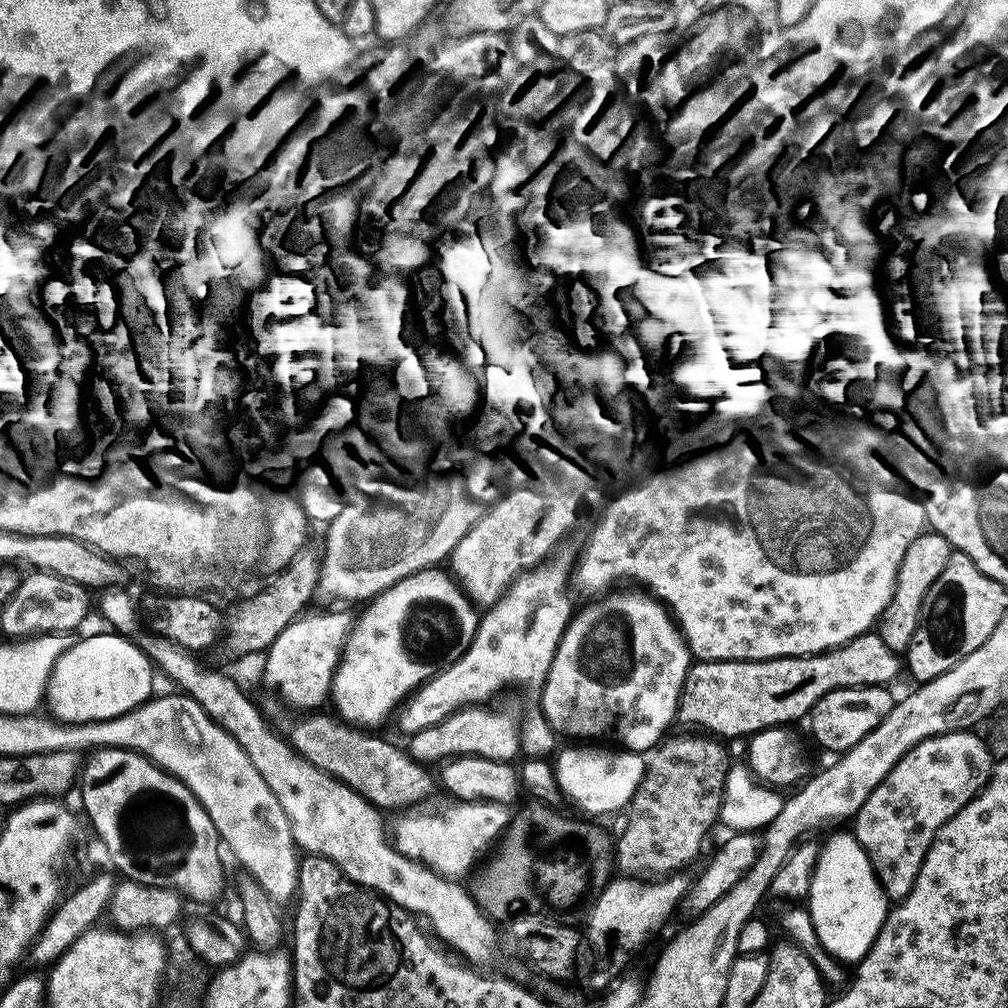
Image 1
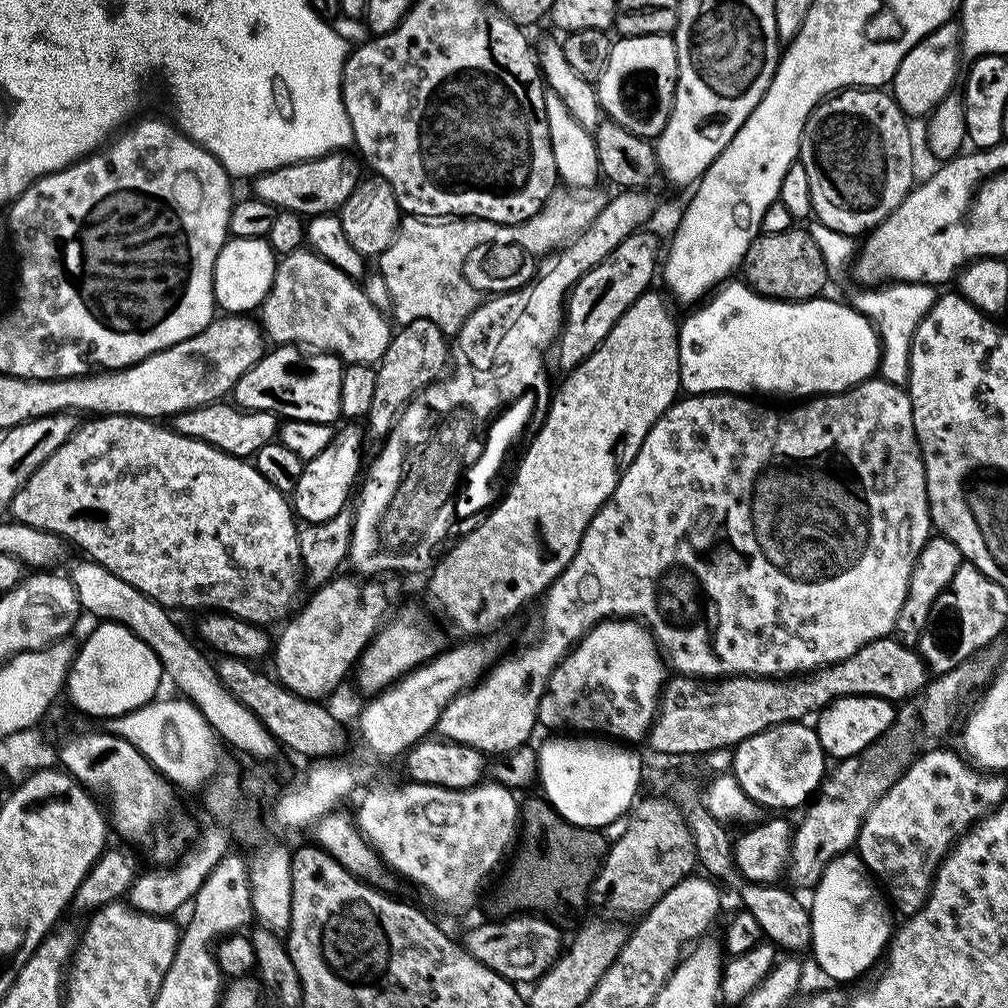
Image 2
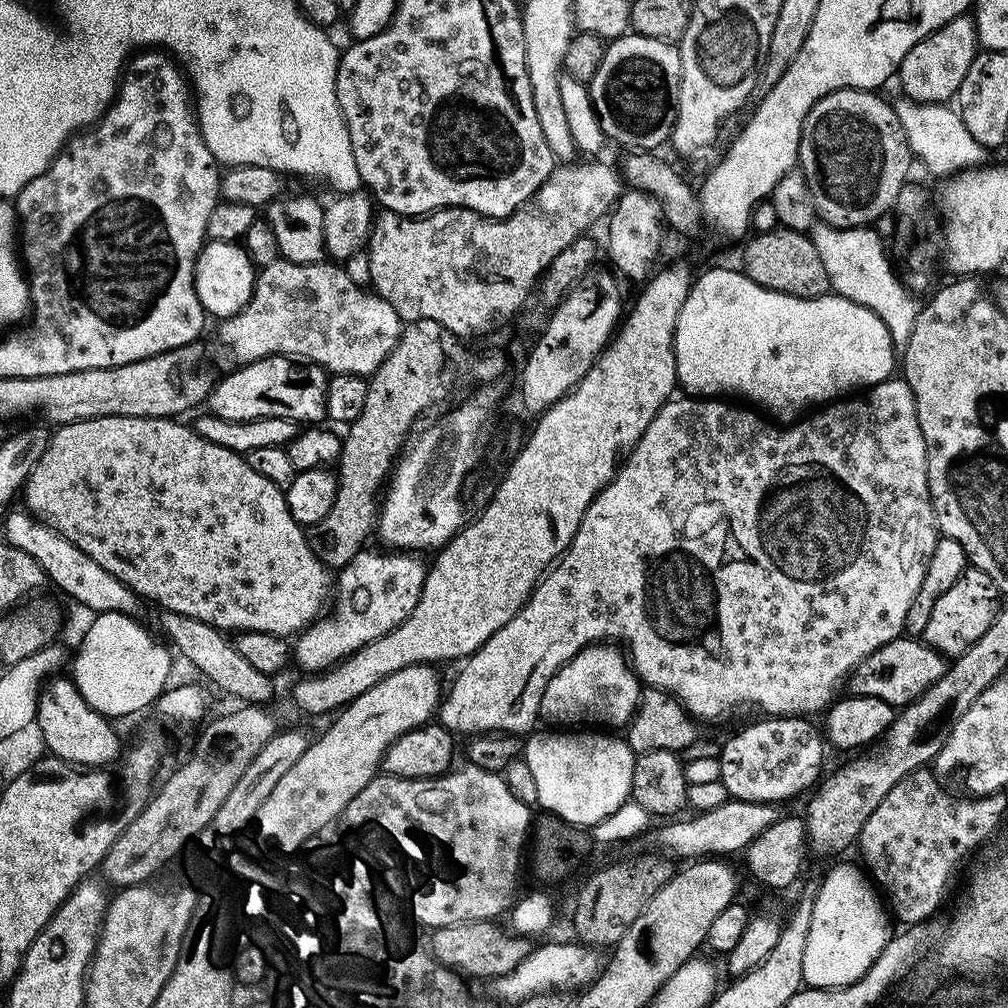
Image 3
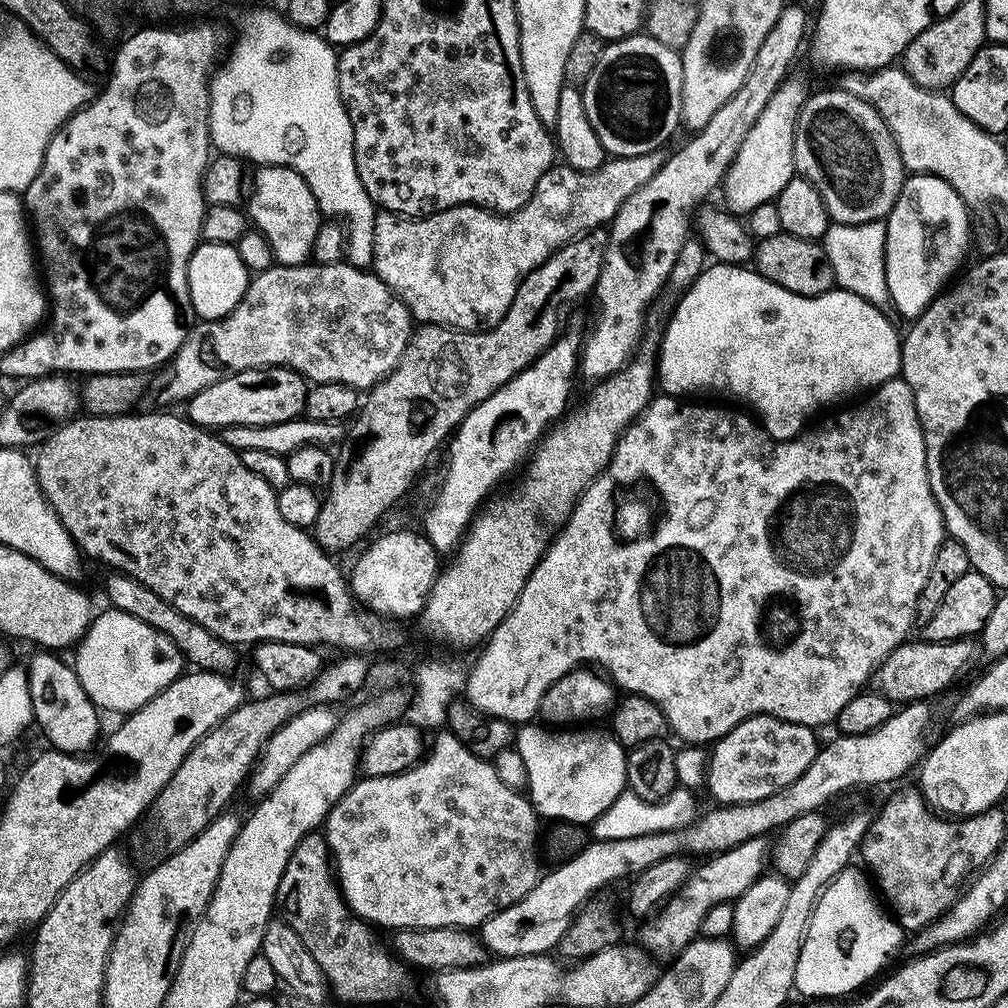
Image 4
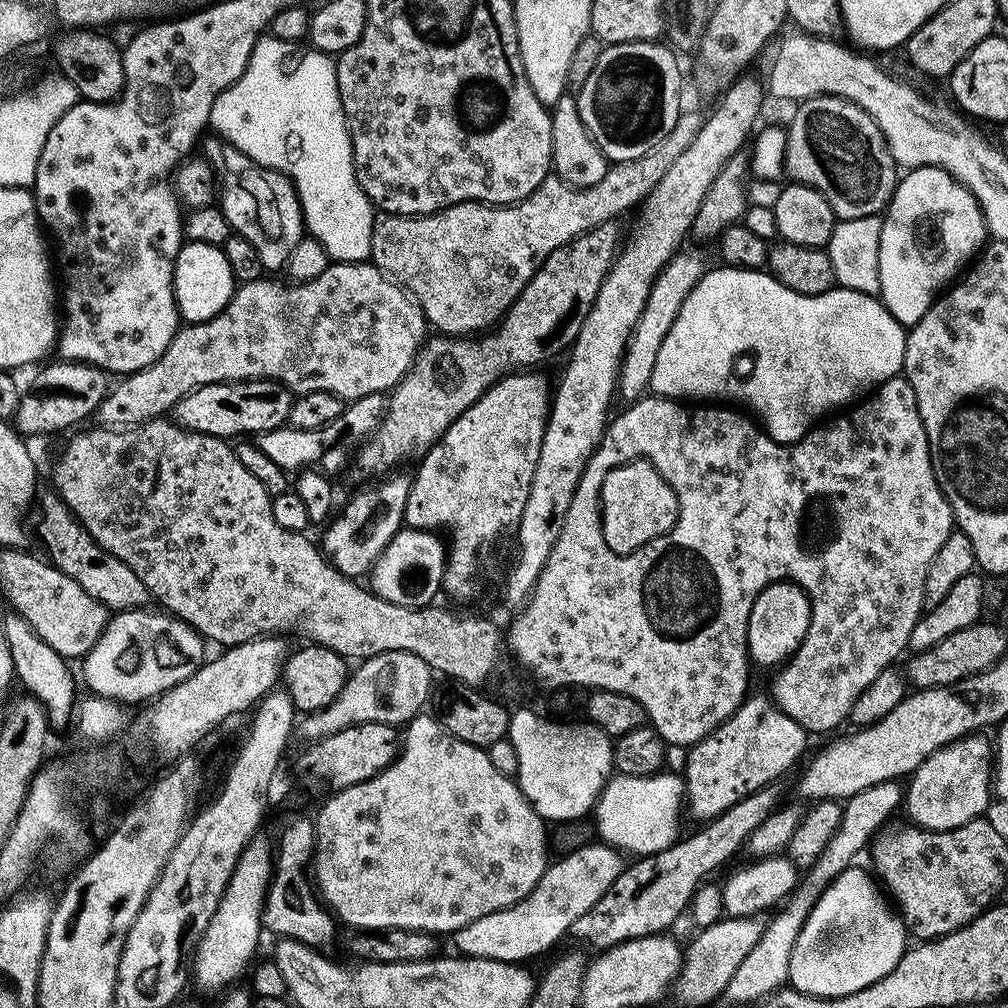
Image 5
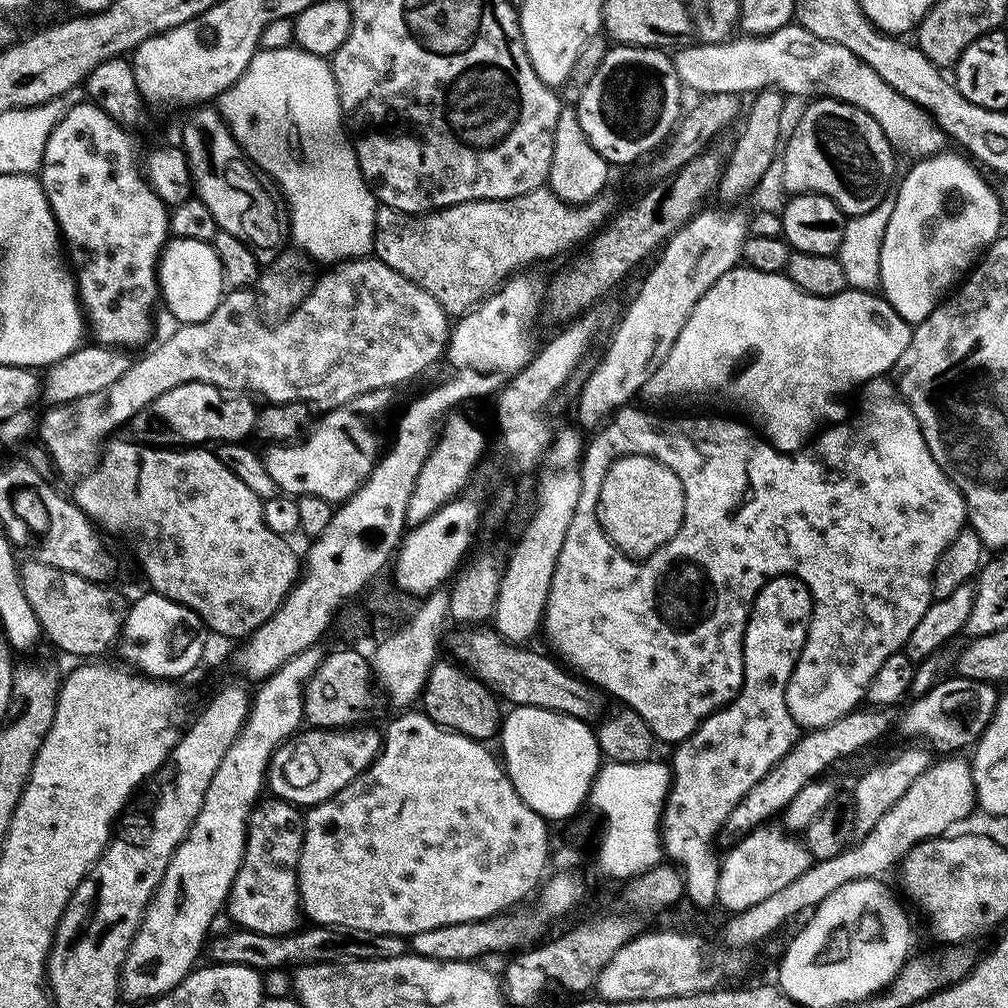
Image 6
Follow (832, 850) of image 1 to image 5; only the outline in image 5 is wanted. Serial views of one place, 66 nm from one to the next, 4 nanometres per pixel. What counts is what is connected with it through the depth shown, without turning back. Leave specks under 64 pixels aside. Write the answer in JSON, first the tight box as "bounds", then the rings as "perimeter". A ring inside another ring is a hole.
{"bounds":[788,866,906,997],"perimeter":[[[853,866],[838,873],[828,883],[828,888],[821,893],[818,902],[810,910],[798,934],[798,942],[794,942],[794,950],[790,954],[788,980],[793,989],[806,995],[820,997],[854,994],[855,991],[878,982],[884,975],[894,970],[894,966],[906,951],[906,943],[904,944],[906,929],[903,920],[886,899],[881,885],[871,875],[869,876],[860,869],[860,866]]]}

